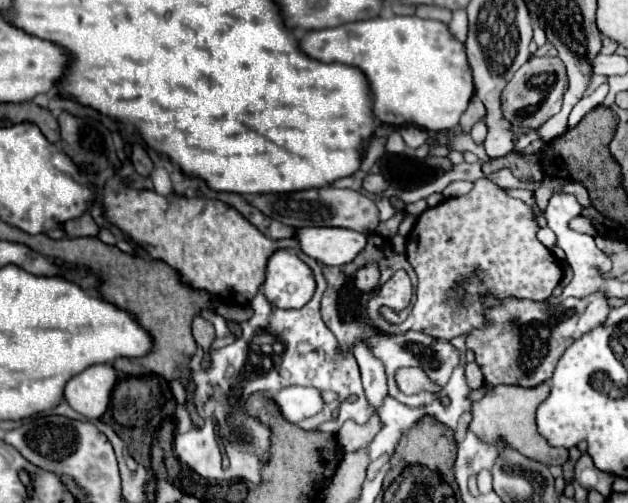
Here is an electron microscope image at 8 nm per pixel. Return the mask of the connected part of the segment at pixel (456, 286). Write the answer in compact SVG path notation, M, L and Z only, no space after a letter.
M481 178L475 182L475 188L459 198L447 198L445 202L427 208L415 222L413 230L407 236L407 260L413 266L419 284L417 284L417 302L409 314L409 318L401 326L391 326L381 320L377 314L377 308L367 310L365 324L375 328L379 334L403 334L407 330L417 330L423 334L429 334L433 338L451 340L455 336L467 334L475 328L487 326L485 310L483 310L483 298L487 292L497 298L527 298L543 302L551 296L553 288L563 278L561 262L553 256L549 248L545 248L537 240L539 224L537 214L517 198L509 198L499 186L495 186L491 180Z

